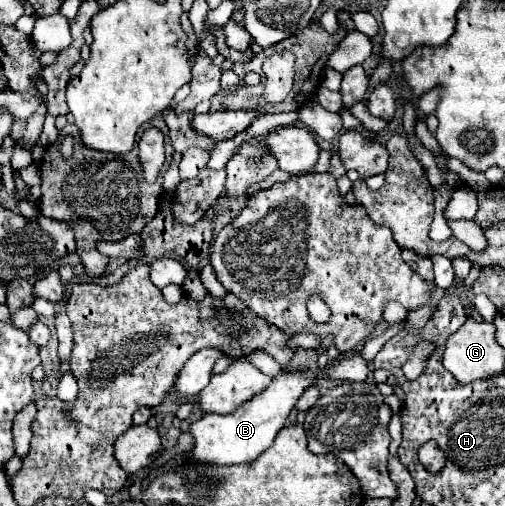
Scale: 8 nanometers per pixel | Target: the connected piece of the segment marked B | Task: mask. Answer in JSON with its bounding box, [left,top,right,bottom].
[187,372,317,466]

